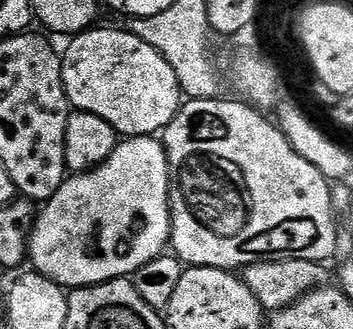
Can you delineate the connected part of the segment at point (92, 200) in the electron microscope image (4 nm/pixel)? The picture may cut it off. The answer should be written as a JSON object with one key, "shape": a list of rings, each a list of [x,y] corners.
{"shape":[[[138,137],[121,140],[102,164],[89,169],[87,173],[69,176],[62,183],[62,187],[58,187],[55,195],[50,200],[43,202],[36,218],[36,224],[32,227],[32,238],[28,241],[30,265],[35,272],[40,273],[43,277],[50,278],[54,283],[65,286],[69,290],[83,289],[85,285],[101,285],[107,281],[131,278],[132,274],[137,273],[142,266],[150,263],[150,259],[161,256],[169,248],[172,240],[172,211],[168,207],[168,183],[164,179],[144,181],[144,173],[140,170],[140,145],[142,145],[142,141]]]}

